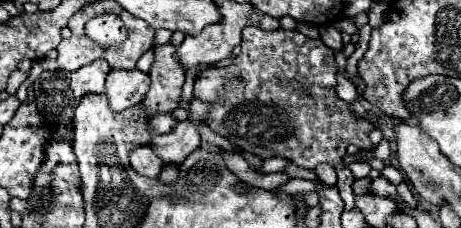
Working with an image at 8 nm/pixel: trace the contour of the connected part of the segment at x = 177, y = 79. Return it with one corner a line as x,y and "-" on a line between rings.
173,44
155,46
155,62
149,70
149,76
151,88
141,104
147,106
149,114
175,110
181,102
181,86
185,82
185,72
179,70
179,62
175,62

